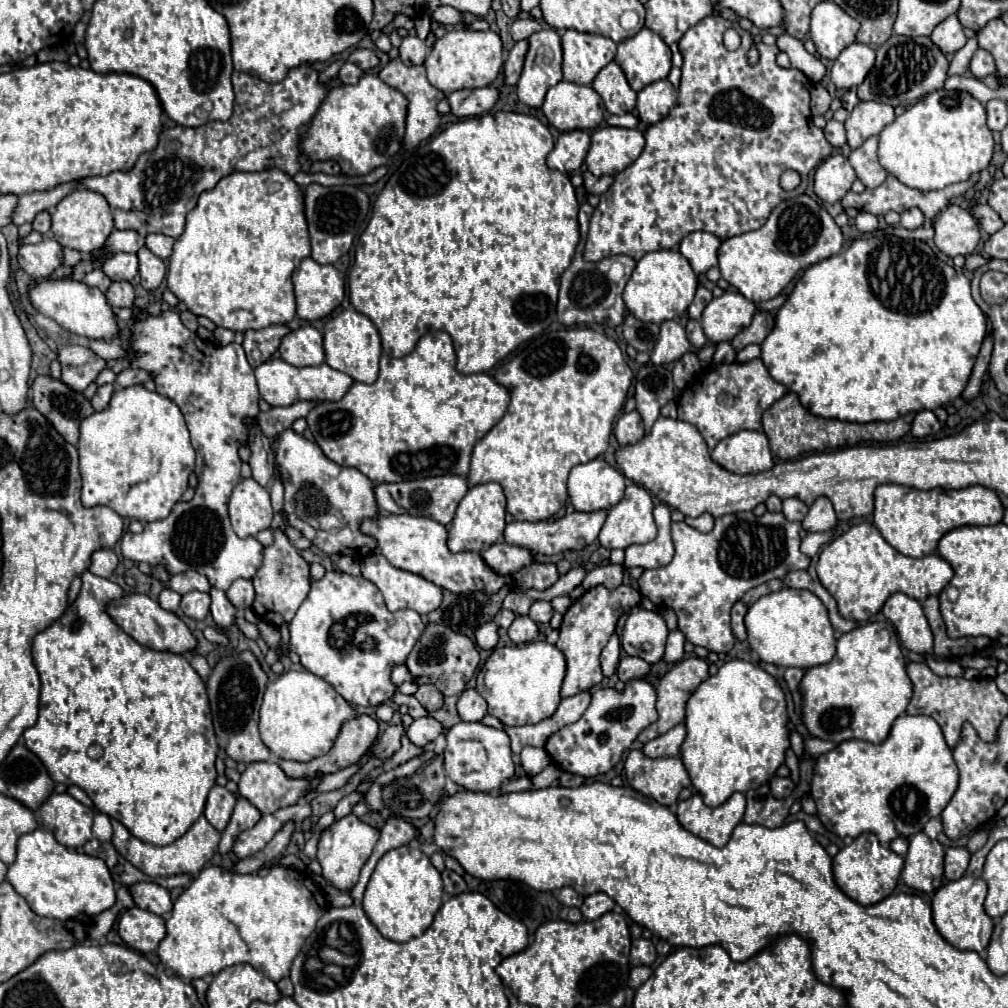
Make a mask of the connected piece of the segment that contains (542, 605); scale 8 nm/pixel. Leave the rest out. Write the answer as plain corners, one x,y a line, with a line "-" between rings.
536,601
536,603
532,603
530,613
528,613
528,617
532,621
536,621
536,623
548,623
552,619
552,615
554,615
554,609
552,609
552,605
548,601

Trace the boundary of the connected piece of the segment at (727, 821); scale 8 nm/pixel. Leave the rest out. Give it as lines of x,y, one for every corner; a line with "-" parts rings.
734,793
718,807
708,807
700,795
692,795
690,799
678,803
676,817
686,831
712,843
714,847
724,847
734,827
742,821
744,809
746,799
742,793

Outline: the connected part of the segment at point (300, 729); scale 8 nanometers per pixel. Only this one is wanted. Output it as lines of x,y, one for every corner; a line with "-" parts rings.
304,669
286,671
274,683
268,683
268,687
264,691
264,701
260,707
260,737
262,737
264,745
272,751
272,755
278,759
312,761
316,757
326,755
332,749
340,727
348,719
354,719
354,717
358,717
354,707
344,697
340,697
330,683
326,683
324,679
320,679
314,673
304,671

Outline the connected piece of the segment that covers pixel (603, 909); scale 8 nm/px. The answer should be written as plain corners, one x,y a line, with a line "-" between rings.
594,893
594,895
584,897
584,903
582,903
580,911
582,911
582,915
584,915
586,921
594,921
594,919
598,919
600,915
612,911
612,907
614,907
614,901
612,901
608,895
604,895
604,893

